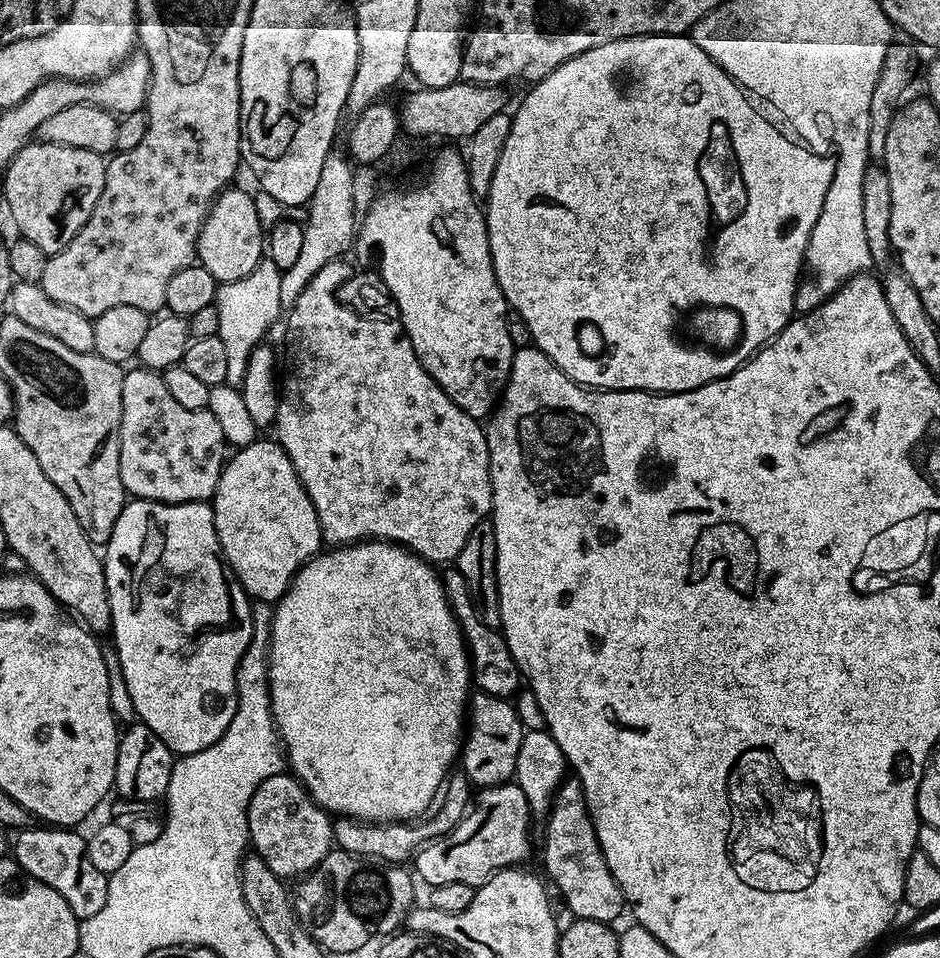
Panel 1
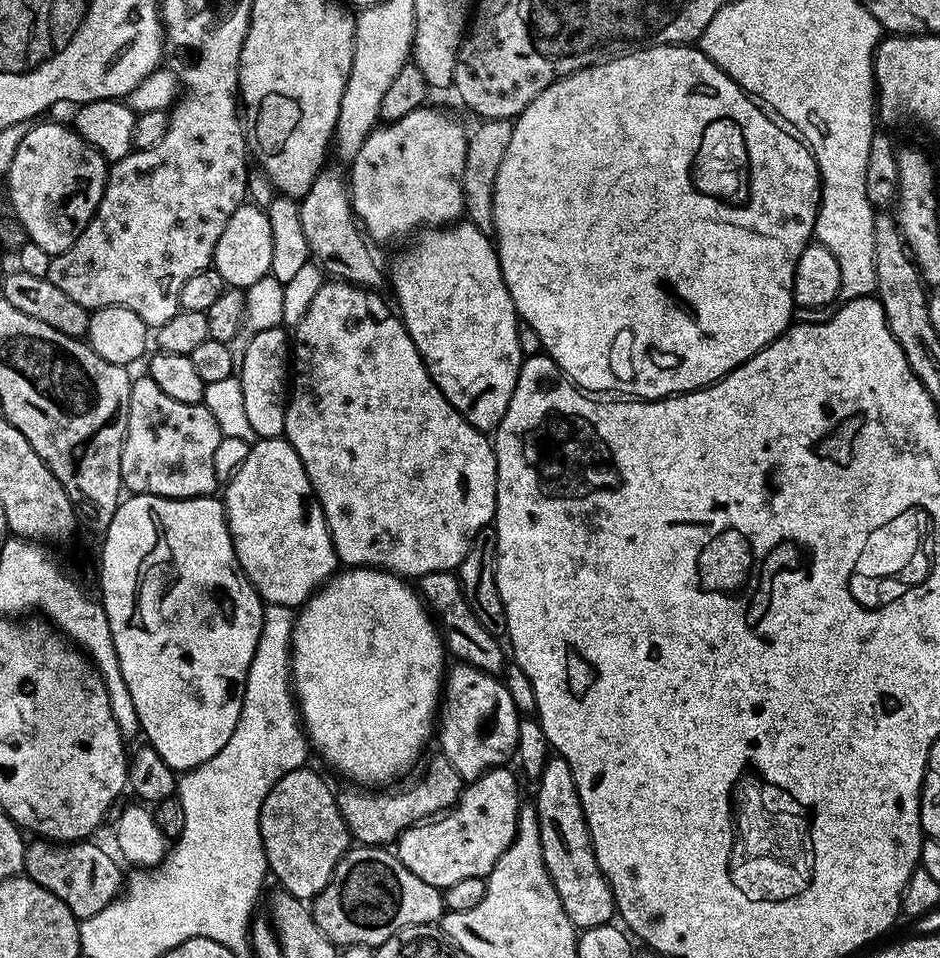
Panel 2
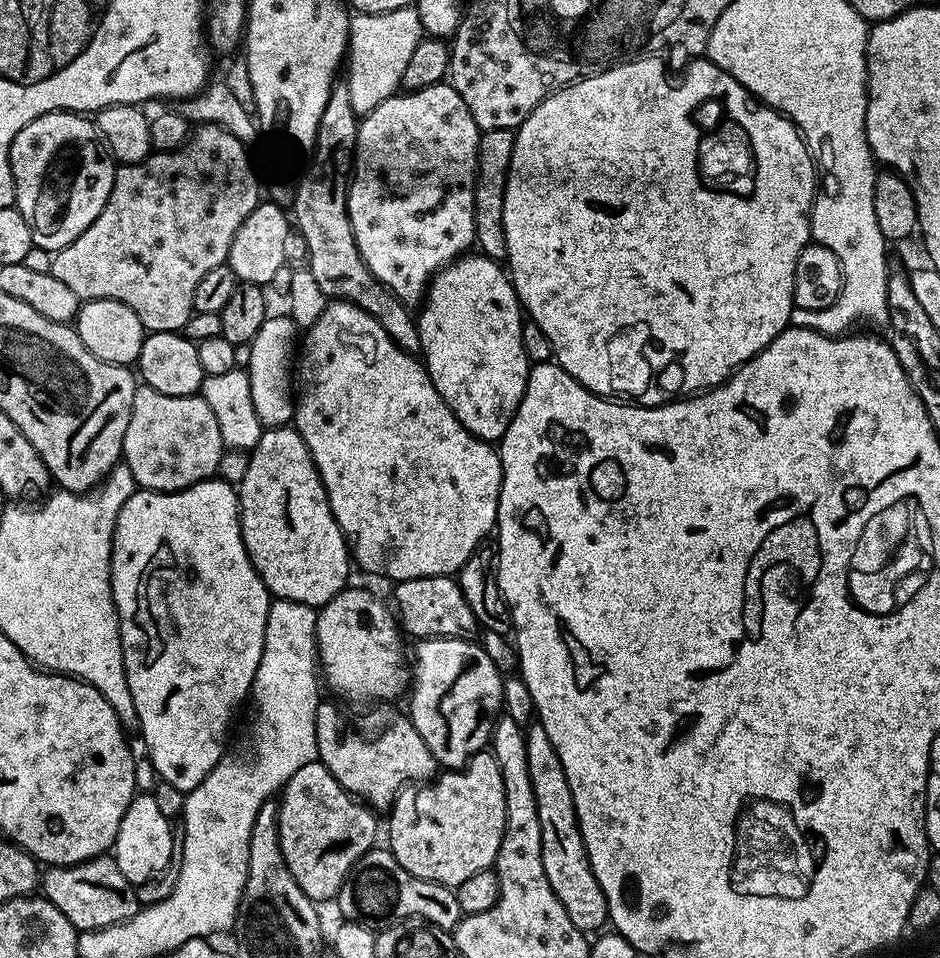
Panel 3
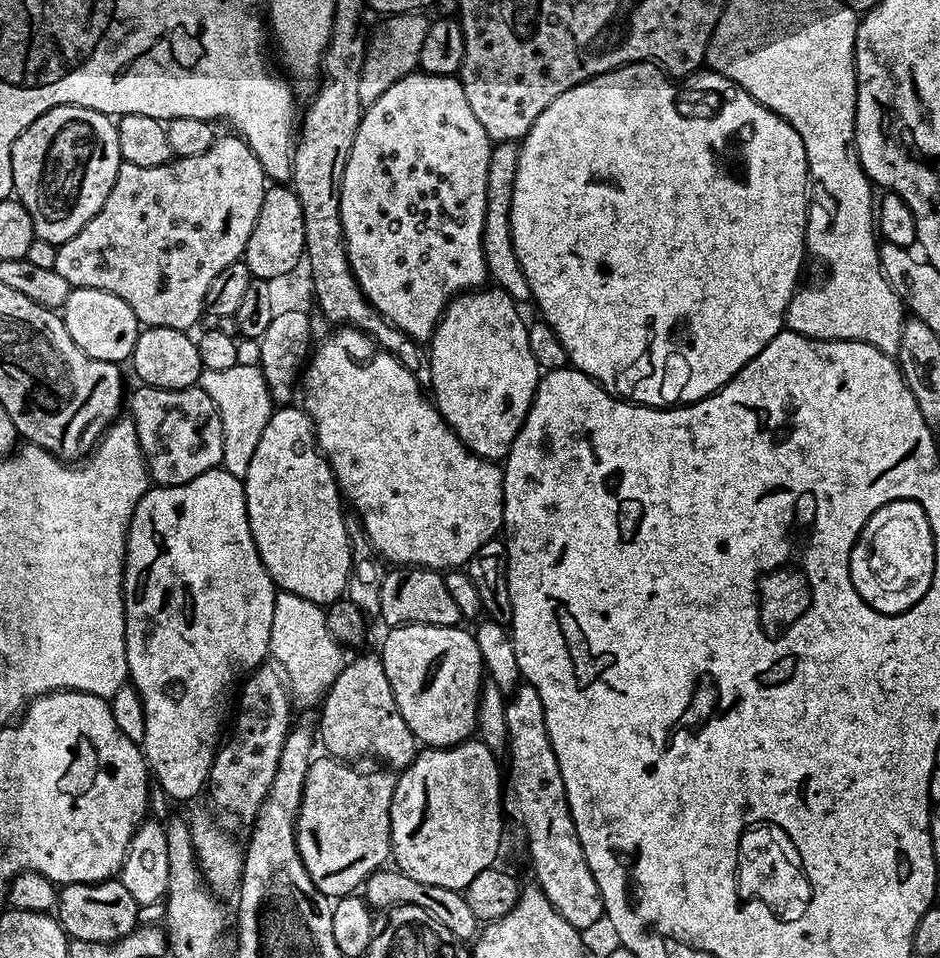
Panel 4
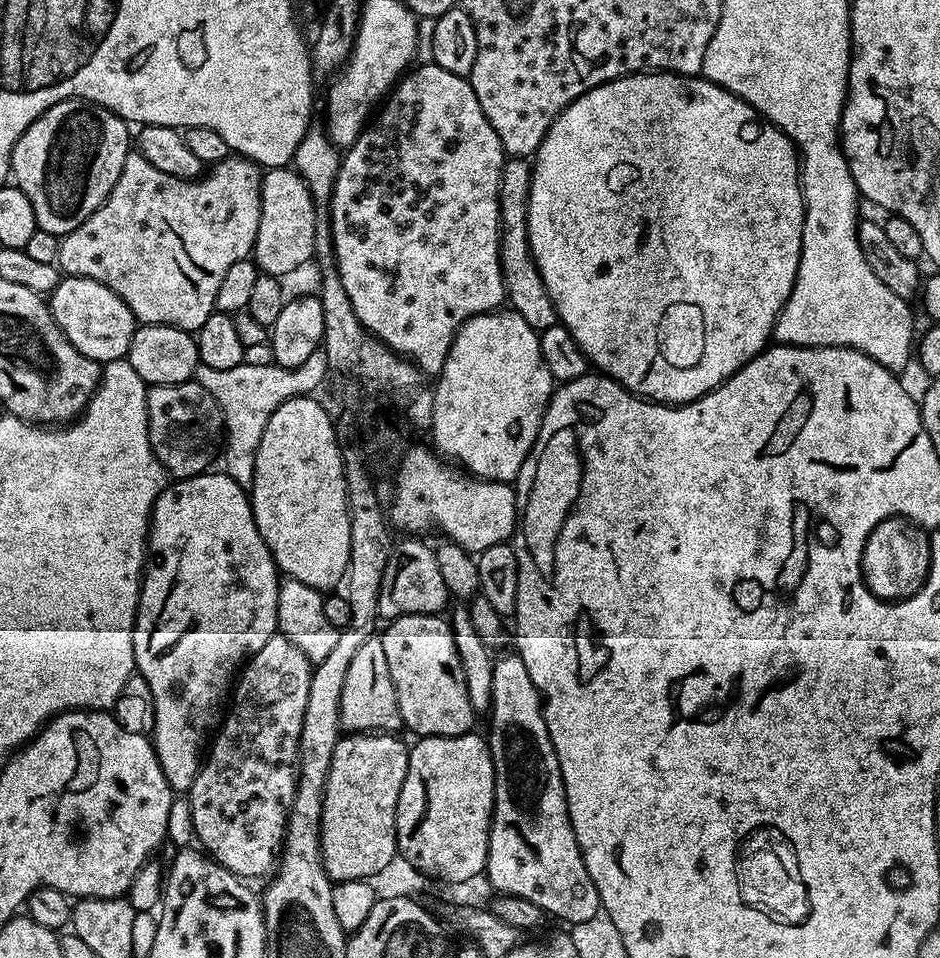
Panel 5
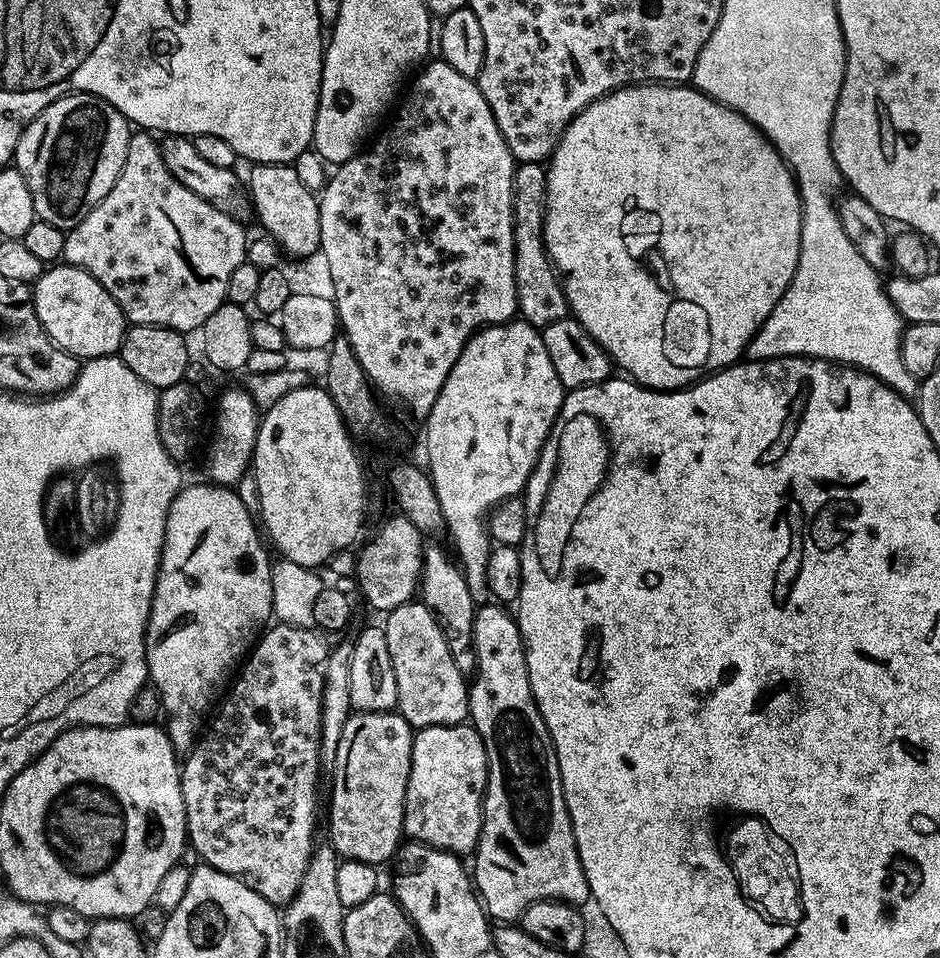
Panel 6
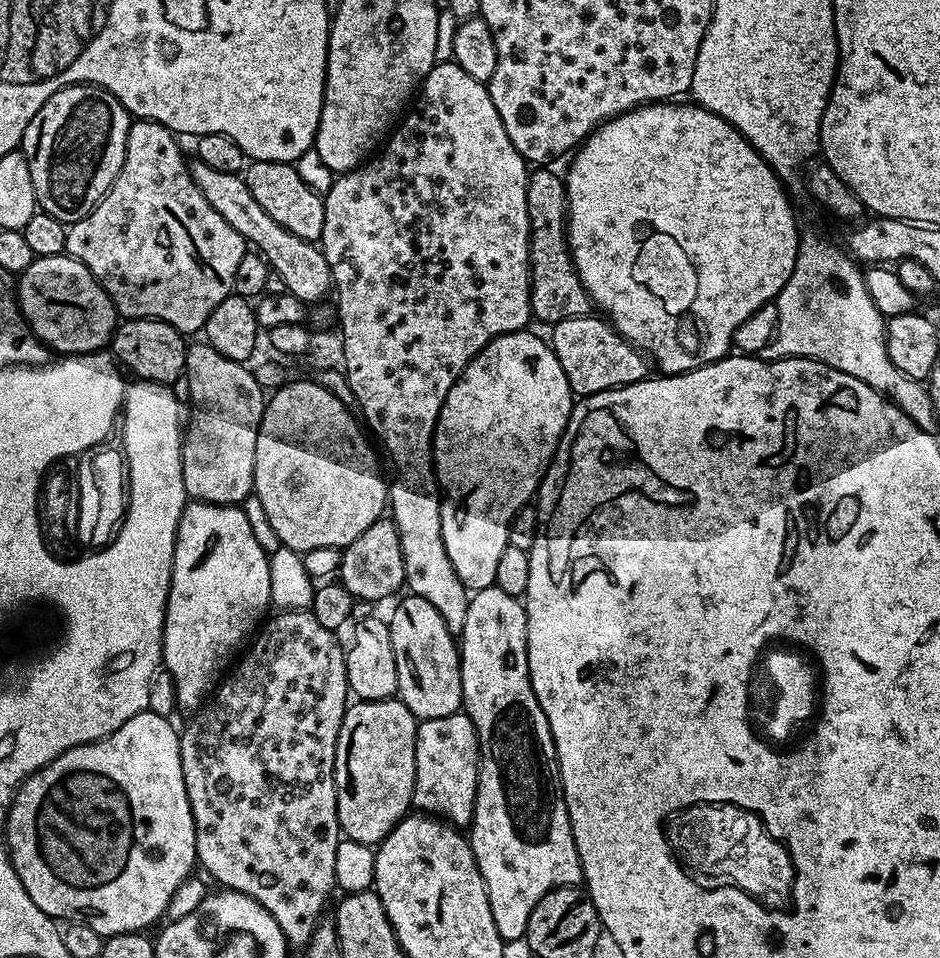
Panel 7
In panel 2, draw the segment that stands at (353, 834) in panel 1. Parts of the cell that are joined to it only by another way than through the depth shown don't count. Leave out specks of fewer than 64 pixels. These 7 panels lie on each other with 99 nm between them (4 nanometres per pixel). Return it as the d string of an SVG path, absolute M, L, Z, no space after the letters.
M443 754L428 764L424 780L416 780L405 788L392 786L387 790L373 791L363 786L344 786L336 792L336 805L348 827L348 835L360 846L388 846L400 839L400 835L414 824L427 821L443 813L456 803L462 791L458 770L450 766Z

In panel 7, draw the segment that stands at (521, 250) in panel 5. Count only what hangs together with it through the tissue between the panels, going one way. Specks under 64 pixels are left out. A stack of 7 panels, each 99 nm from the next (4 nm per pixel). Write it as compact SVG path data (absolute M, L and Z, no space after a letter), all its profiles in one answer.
M536 166L529 171L526 186L526 210L530 214L528 235L528 269L530 270L530 302L532 315L545 326L562 322L566 318L582 318L593 311L592 299L576 273L572 253L568 251L568 195L564 189L561 173L551 172L551 167Z

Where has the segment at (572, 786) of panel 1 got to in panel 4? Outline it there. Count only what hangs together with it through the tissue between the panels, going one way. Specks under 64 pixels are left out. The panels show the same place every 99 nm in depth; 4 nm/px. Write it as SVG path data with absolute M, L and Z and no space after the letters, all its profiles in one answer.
M524 682L517 687L516 691L507 697L506 703L506 730L508 731L508 750L506 759L508 759L508 768L506 764L506 775L502 780L502 807L509 817L512 816L518 823L524 827L524 832L528 835L528 852L532 855L532 872L536 875L535 883L546 894L546 898L558 910L558 914L562 914L562 918L566 918L566 922L570 922L575 928L584 929L588 926L598 922L601 916L604 915L604 903L600 897L598 890L598 882L594 882L594 874L590 870L590 866L586 862L586 854L582 850L582 846L578 842L578 830L572 821L572 811L568 805L566 798L566 786L562 782L562 770L558 766L558 758L554 758L554 746L550 746L550 734L546 734L546 718L542 710L542 698L538 694L538 690L534 690L534 686L530 683Z

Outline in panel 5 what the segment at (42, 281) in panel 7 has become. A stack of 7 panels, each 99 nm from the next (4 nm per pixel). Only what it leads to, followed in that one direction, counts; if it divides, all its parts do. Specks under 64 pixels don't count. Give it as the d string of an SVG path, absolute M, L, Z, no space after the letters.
M64 276L60 285L50 294L50 307L54 322L58 322L62 334L66 334L69 342L86 358L111 362L127 357L138 321L126 302L122 302L122 298L114 294L114 290L102 286L102 282Z

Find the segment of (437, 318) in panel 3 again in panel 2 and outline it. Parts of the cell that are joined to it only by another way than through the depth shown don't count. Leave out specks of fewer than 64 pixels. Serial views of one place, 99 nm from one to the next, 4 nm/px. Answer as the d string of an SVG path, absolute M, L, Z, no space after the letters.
M467 222L429 228L417 235L415 240L416 245L406 249L404 254L397 258L396 265L392 268L392 276L390 272L390 284L392 280L392 288L396 291L396 300L400 303L400 308L398 307L399 319L404 321L404 329L410 334L430 378L438 386L438 390L442 390L442 394L454 406L454 410L458 410L458 414L462 414L462 418L466 418L466 422L470 422L470 426L474 426L479 432L491 433L502 422L502 418L510 406L510 398L514 394L514 386L518 382L522 359L518 346L518 330L516 329L518 323L516 307L510 298L510 290L506 290L506 282L502 278L500 259L496 253L495 243L486 234L482 234L482 230L478 230L478 226Z

